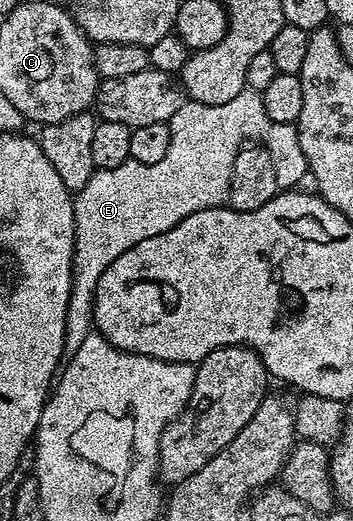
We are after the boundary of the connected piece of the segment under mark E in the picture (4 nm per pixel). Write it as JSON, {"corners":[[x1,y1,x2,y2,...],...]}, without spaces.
{"corners":[[245,88,239,95,235,95,235,99,227,99,227,103,219,103,218,105,208,105,207,103,199,103,198,101,186,100,184,105,179,107,173,118,169,121,169,130,171,131,171,147,167,147,167,155,163,155,163,159,159,159,159,163,139,163,132,159,119,163,119,167,111,167,110,169,97,169,91,179,87,179,87,183,81,189,76,190,73,198,73,214,75,215,75,247,73,248,73,286,71,287,71,299,67,303,67,319,65,320,65,347,66,350,72,351,78,349,83,343,83,339,87,339,89,333,94,332,93,323,93,296,95,295,95,287,99,283,99,279,103,275,103,271,107,271,107,267,111,267,111,263,115,263,115,259,119,259,119,255,123,255,123,251,127,251,131,247,135,247,135,243,143,243,143,239,151,239,151,235,163,235,163,231,171,231,171,227,175,227,175,223,183,223,183,219,187,219,187,215,195,215,195,211,207,211,208,209,220,209,228,202,229,199,229,180,231,179,231,167,235,167,235,155,241,149,242,145,250,141,264,145,265,150,273,156,273,162,277,168,277,183,282,190,293,191,298,188,297,185,309,173,309,164,307,163,307,155,303,155,303,147,299,147,299,135,297,134,296,124,288,125,287,123,275,123,267,115,267,111,263,107,263,99,261,94,255,92,254,89]]}

